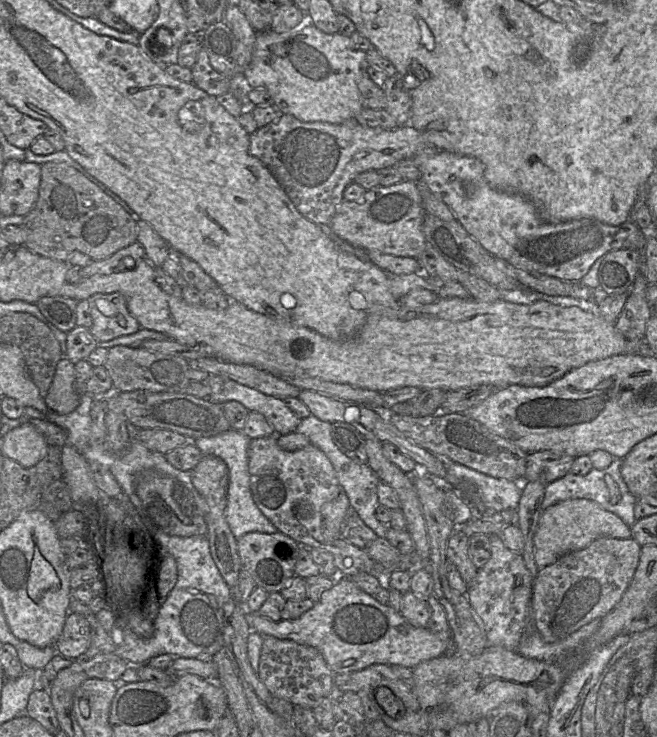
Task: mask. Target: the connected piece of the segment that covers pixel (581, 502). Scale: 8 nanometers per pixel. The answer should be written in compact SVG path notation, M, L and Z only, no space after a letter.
M569 499L547 507L542 511L534 535L535 557L539 570L555 563L568 552L586 548L601 537L631 538L631 527L626 525L616 514L588 499Z

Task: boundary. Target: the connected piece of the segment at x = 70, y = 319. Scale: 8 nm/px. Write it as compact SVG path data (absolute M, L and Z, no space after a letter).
M43 296L35 304L53 326L67 333L76 327L77 303L68 297Z

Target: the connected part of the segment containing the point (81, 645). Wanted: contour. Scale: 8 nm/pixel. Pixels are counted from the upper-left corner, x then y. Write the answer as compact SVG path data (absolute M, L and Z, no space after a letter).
M69 613L63 631L54 647L58 654L75 660L83 655L90 644L88 621L77 613Z

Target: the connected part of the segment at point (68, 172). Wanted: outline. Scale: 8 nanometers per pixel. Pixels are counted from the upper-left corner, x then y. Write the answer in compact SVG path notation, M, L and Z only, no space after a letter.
M53 161L41 164L38 199L30 212L23 217L20 227L25 233L26 248L37 255L62 262L73 251L84 253L93 261L102 260L137 242L136 218L128 215L118 203L76 169Z

